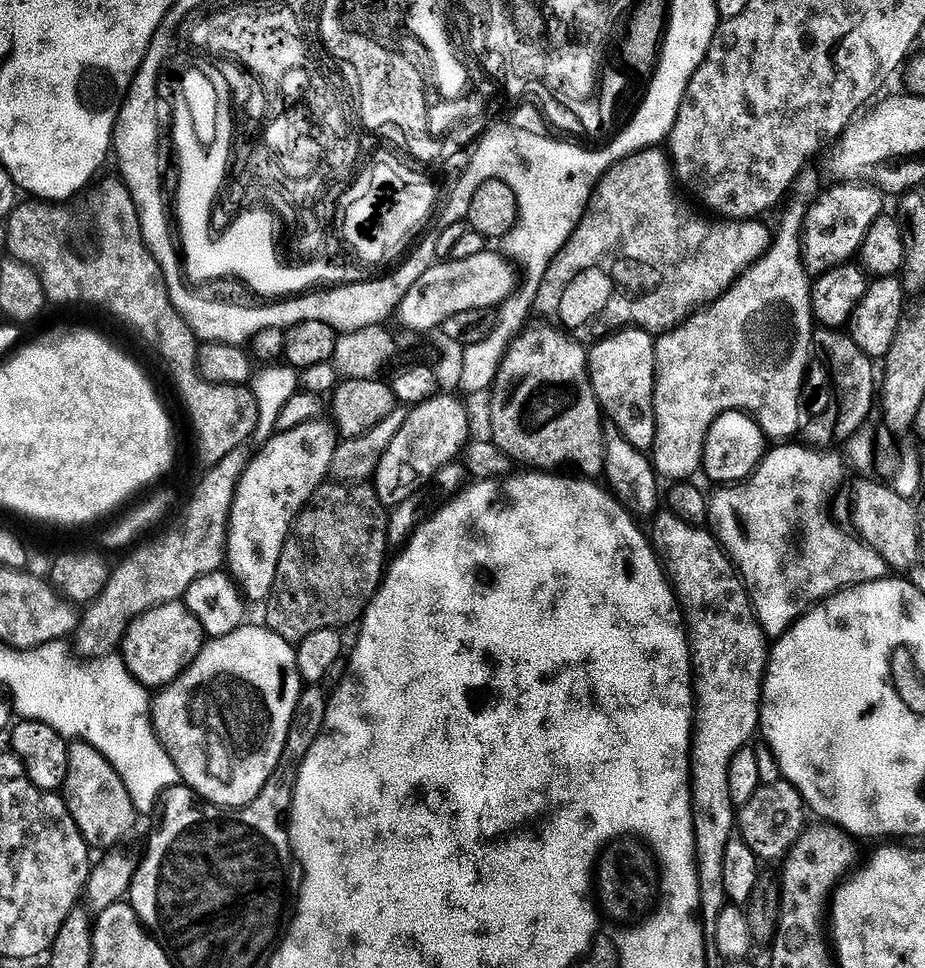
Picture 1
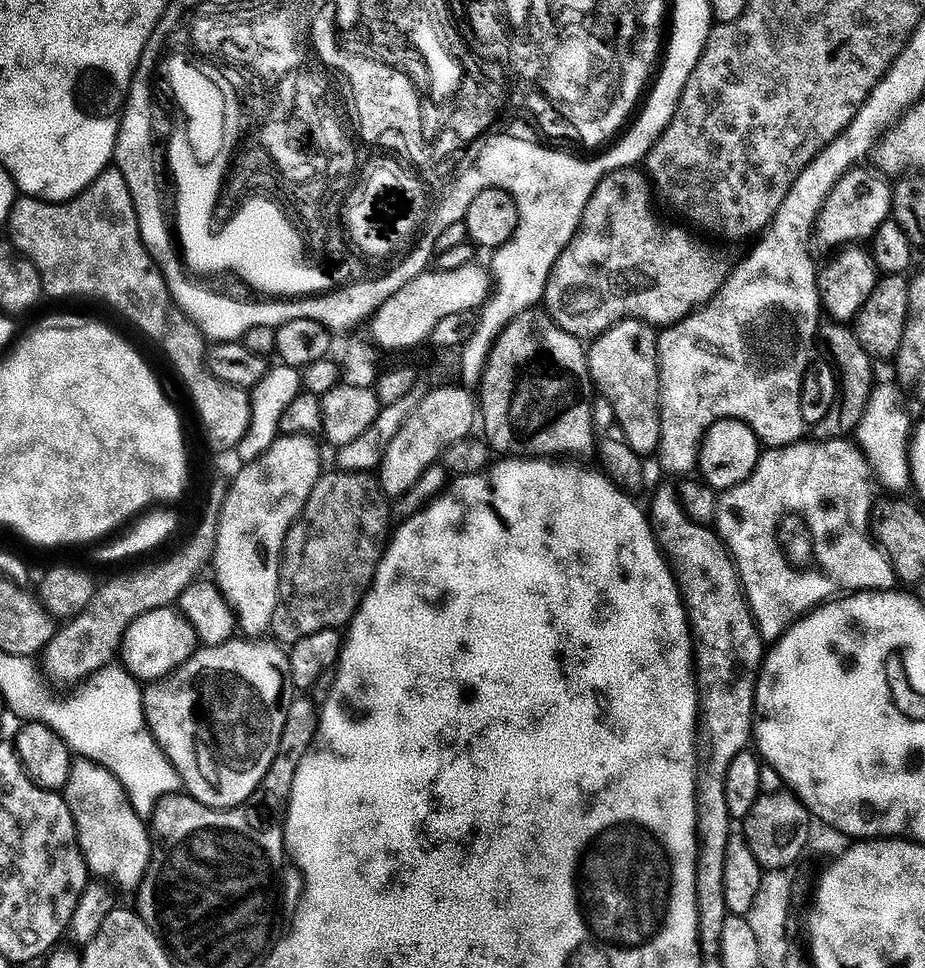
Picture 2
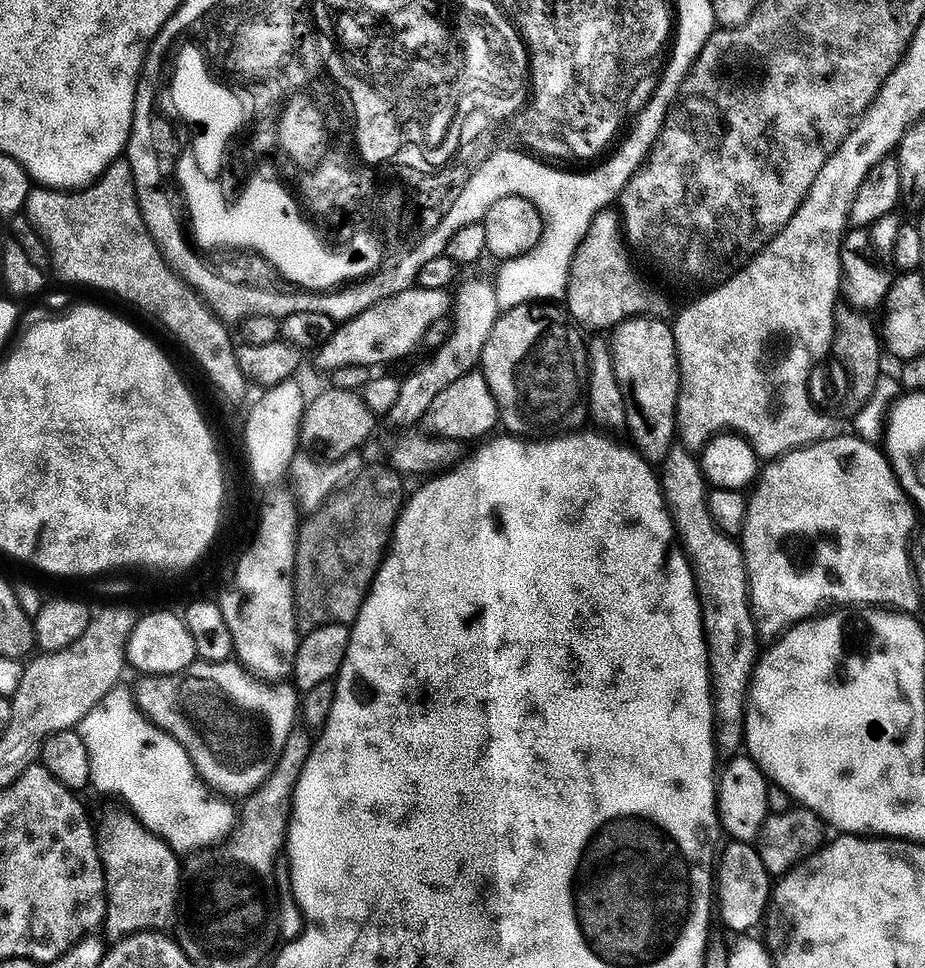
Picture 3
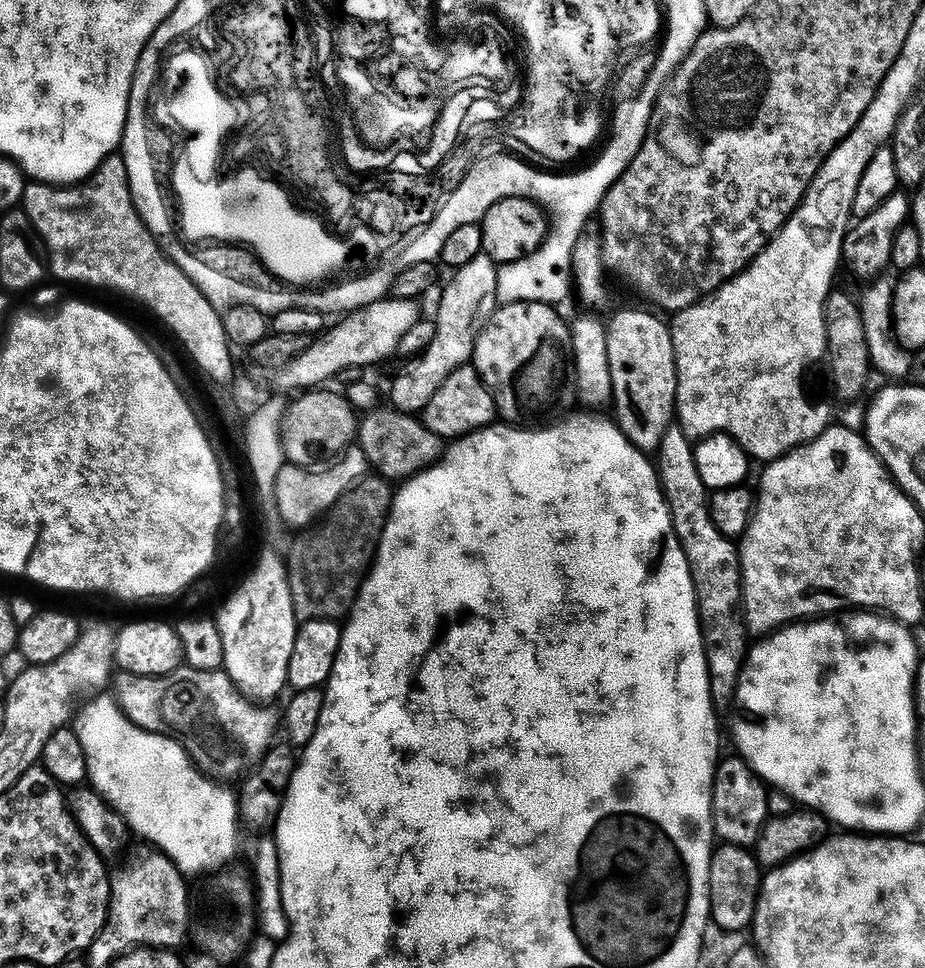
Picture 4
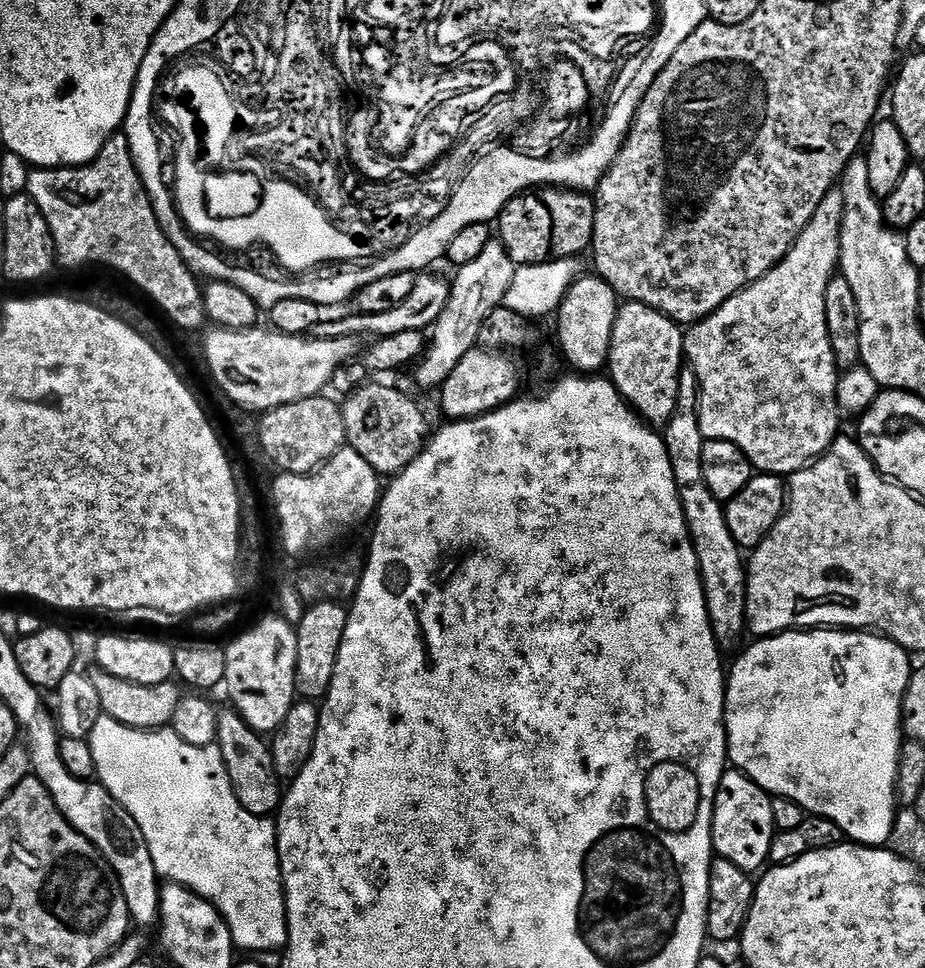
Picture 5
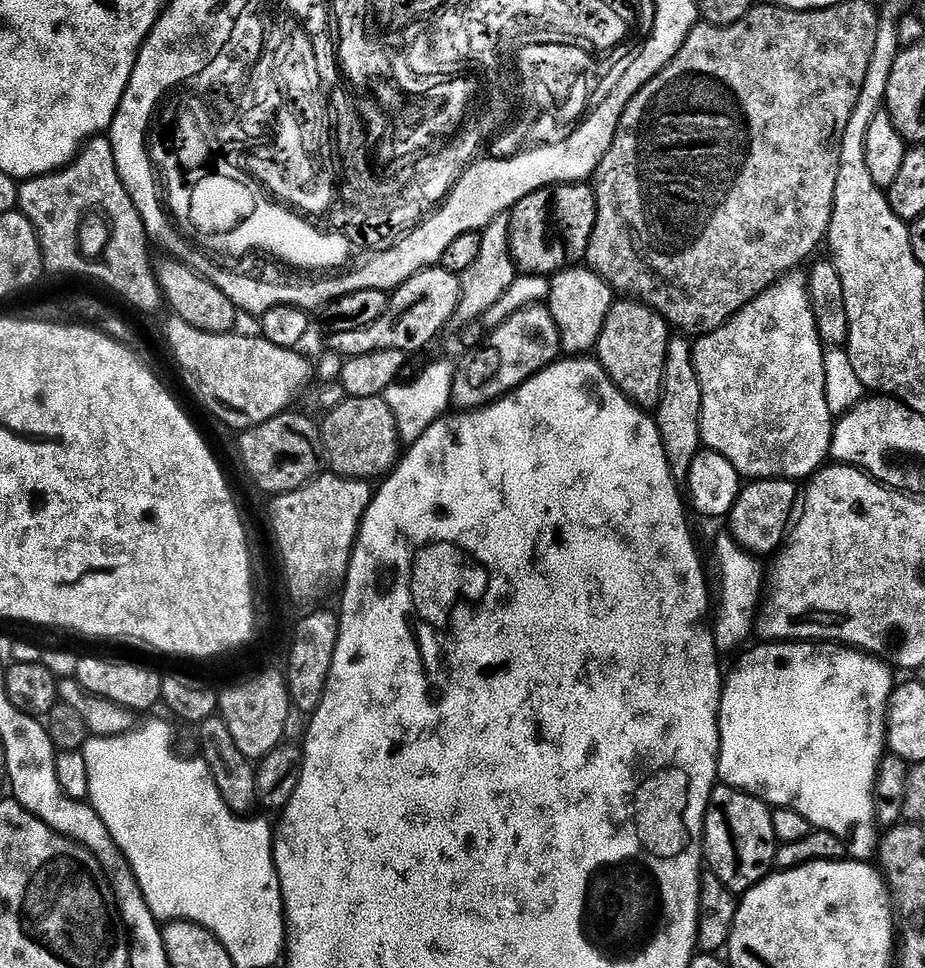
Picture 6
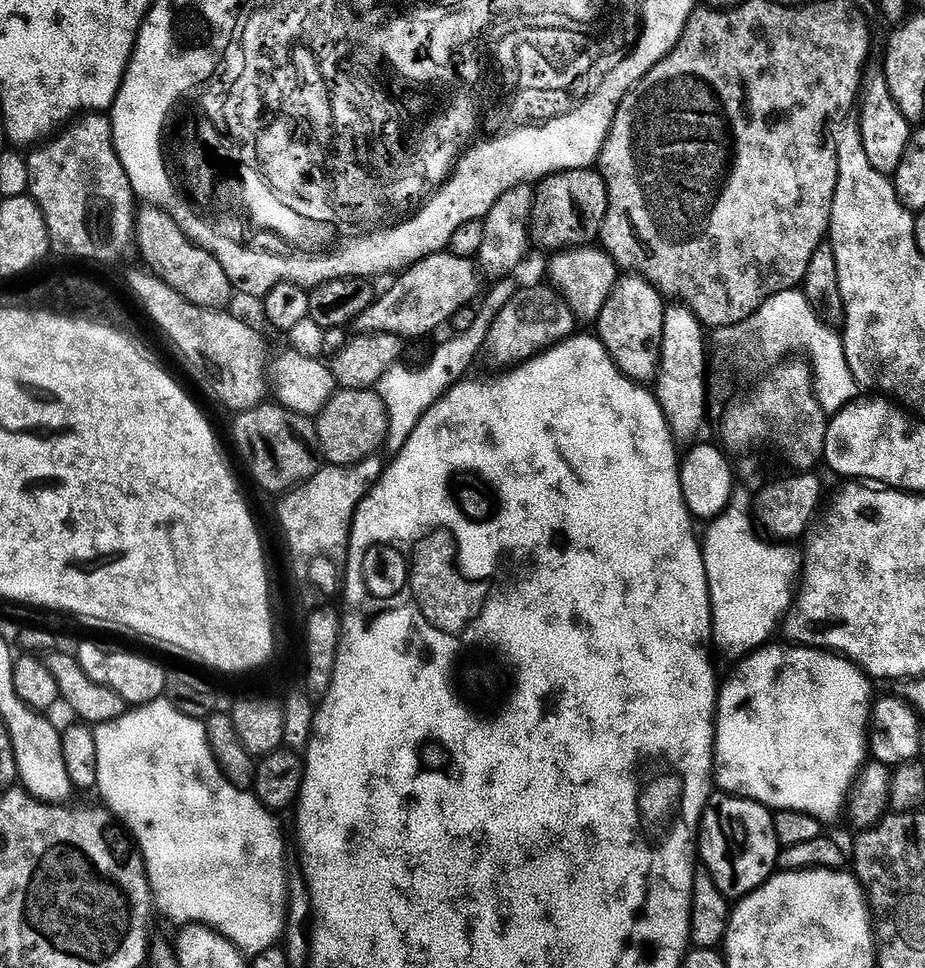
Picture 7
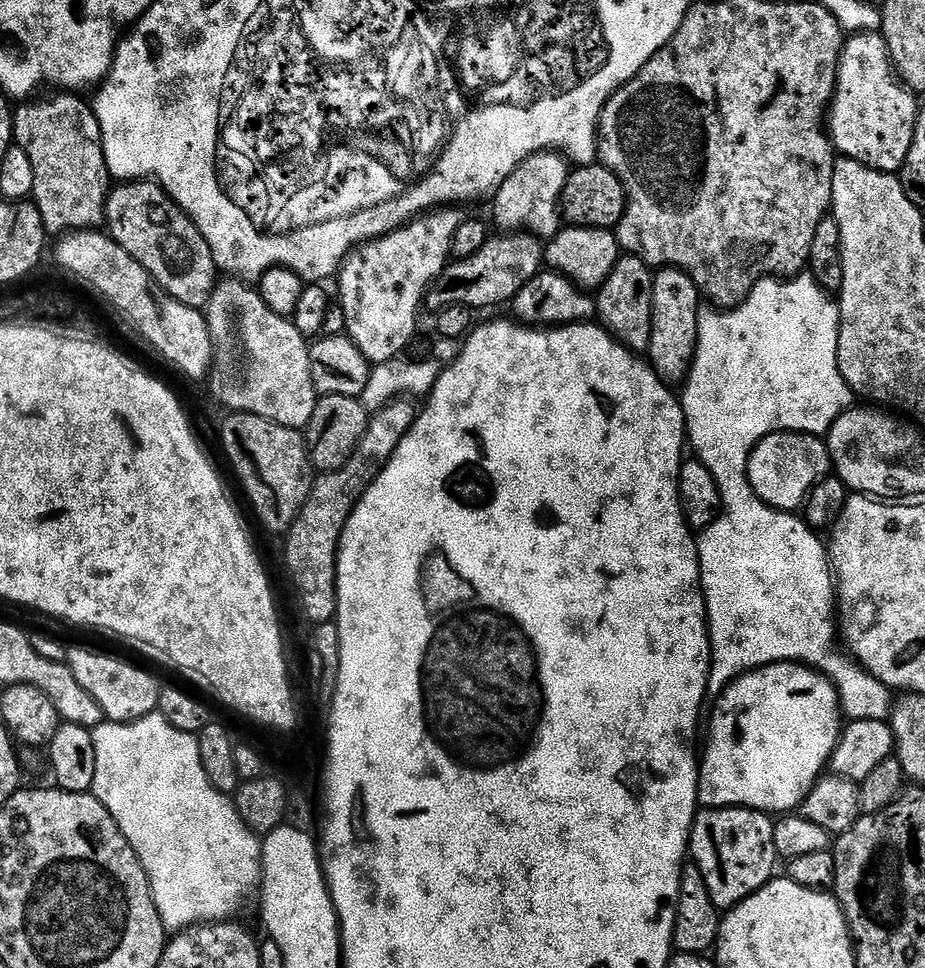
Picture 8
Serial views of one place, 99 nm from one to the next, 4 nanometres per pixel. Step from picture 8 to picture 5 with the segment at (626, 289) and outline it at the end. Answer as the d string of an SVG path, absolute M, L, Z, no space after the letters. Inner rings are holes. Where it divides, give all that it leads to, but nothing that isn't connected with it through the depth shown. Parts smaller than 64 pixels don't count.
M624 302L619 305L609 344L607 371L621 396L649 425L664 426L676 413L680 397L680 373L686 364L685 329L664 312L648 304Z

